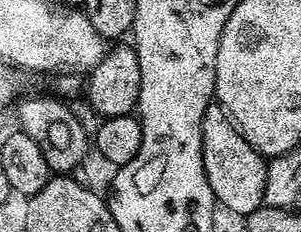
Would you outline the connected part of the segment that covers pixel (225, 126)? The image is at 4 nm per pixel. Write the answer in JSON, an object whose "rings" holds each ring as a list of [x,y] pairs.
{"rings":[[[210,104],[201,125],[203,140],[203,168],[211,184],[211,192],[233,214],[244,216],[255,212],[265,200],[267,184],[267,159],[241,135],[232,118],[225,113],[224,106]]]}

